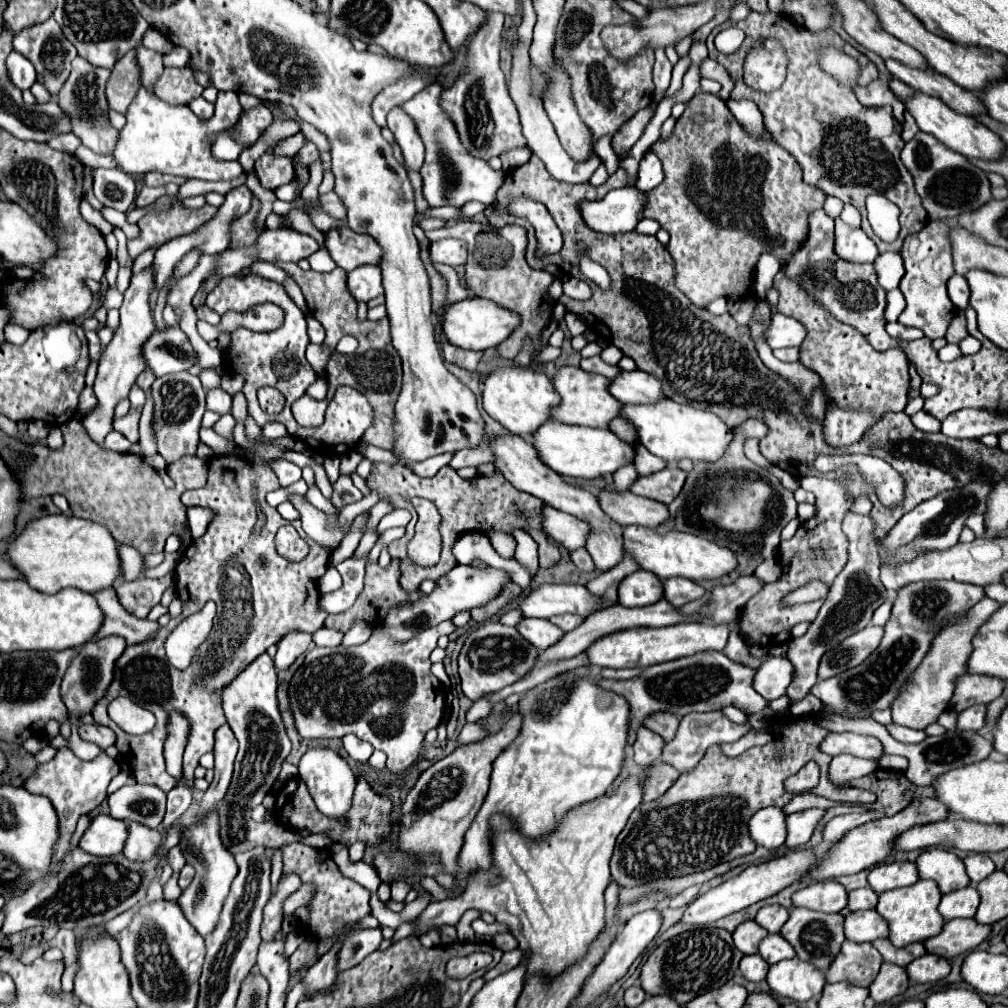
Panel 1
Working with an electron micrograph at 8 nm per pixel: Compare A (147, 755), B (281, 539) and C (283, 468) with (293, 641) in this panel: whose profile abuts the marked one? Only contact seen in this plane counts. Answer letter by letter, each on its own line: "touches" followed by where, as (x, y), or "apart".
A: touches (293, 630)
B: apart
C: apart

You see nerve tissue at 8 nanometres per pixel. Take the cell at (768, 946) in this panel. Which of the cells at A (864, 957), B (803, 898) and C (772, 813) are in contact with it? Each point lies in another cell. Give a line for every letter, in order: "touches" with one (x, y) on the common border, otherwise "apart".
A: apart
B: apart
C: apart

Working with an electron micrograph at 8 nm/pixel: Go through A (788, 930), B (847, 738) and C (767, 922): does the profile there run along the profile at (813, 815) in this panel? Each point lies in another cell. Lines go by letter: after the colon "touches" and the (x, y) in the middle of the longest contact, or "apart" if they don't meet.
A: apart
B: apart
C: apart

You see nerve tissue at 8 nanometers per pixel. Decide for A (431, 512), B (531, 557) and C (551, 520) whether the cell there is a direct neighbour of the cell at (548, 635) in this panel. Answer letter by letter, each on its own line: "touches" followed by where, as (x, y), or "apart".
A: apart
B: apart
C: apart

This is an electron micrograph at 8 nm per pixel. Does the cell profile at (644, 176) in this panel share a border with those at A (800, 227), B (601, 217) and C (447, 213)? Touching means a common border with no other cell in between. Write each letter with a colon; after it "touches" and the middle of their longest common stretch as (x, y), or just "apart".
A: touches (661, 169)
B: touches (638, 188)
C: apart

